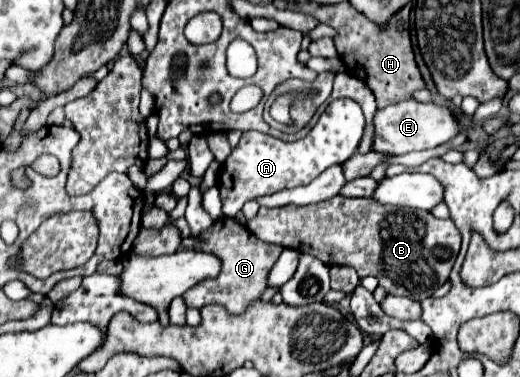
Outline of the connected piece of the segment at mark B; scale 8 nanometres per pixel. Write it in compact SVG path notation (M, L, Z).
M330 197L326 201L314 205L286 205L276 209L260 207L258 215L246 221L248 229L266 243L274 243L280 247L290 247L300 253L310 253L324 261L326 265L348 265L358 271L360 277L372 275L390 295L404 295L416 301L422 301L434 293L440 285L448 281L450 269L456 261L460 251L460 233L450 219L436 219L432 213L424 213L422 209L408 209L408 207L394 207L382 205L374 199L346 199L346 197Z

